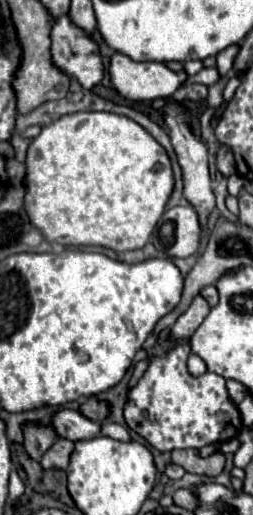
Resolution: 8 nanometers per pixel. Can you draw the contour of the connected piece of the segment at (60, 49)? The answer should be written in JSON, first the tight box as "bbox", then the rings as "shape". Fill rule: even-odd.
{"bbox":[51,16,105,88],"shape":[[[61,16],[51,30],[51,54],[59,70],[77,78],[83,88],[97,86],[105,76],[99,44],[69,20]]]}

